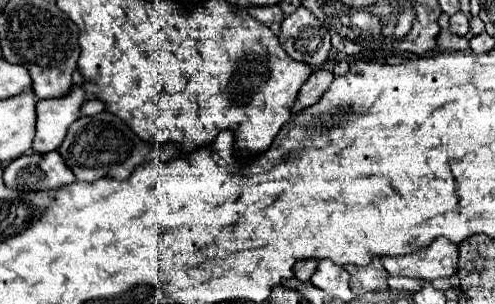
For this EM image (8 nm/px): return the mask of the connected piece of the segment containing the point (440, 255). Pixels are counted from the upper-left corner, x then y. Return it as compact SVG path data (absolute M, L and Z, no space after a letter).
M435 239L431 245L421 247L403 257L381 257L383 267L389 275L417 277L417 279L439 279L457 273L459 247L447 239Z

